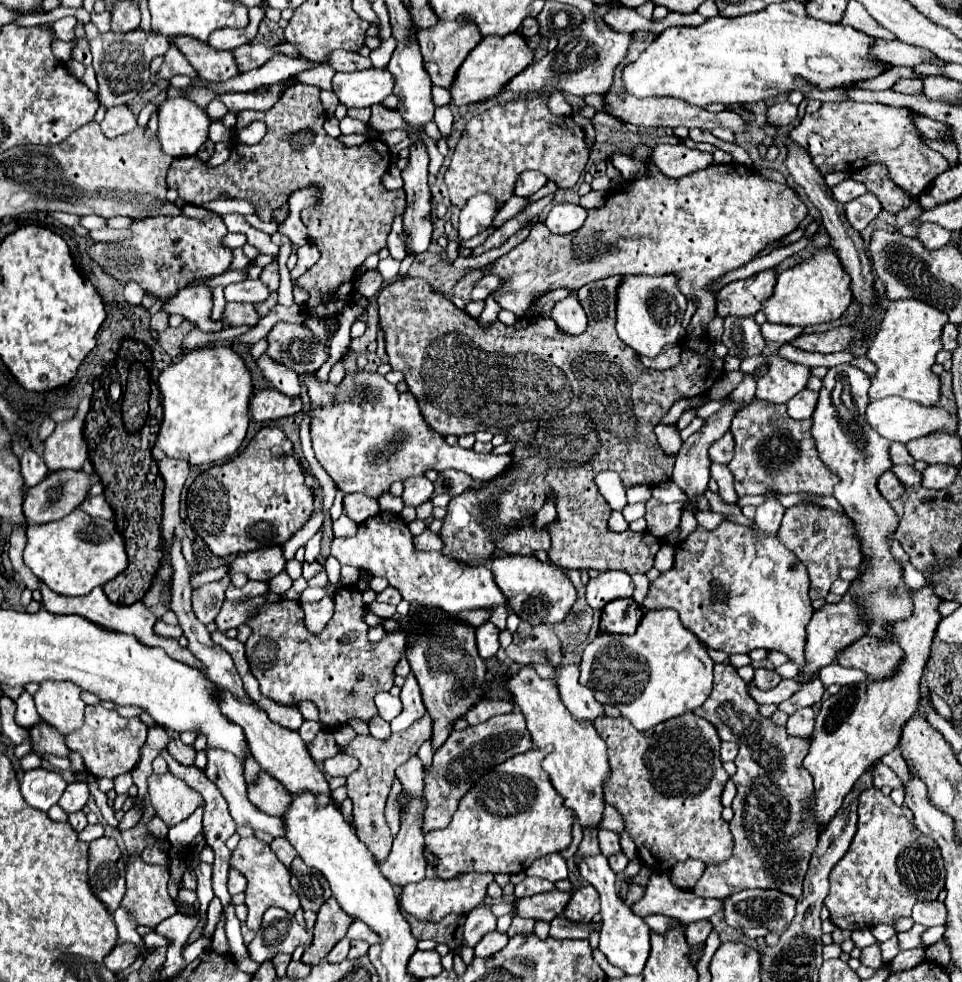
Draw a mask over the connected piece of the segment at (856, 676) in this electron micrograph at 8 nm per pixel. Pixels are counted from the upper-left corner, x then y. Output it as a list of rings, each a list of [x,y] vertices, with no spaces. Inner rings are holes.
[[[831,664],[831,666],[827,666],[827,668],[821,670],[819,680],[823,682],[825,688],[829,688],[831,684],[839,684],[841,686],[845,686],[845,684],[857,684],[857,682],[861,682],[865,676],[867,676],[867,674],[861,672],[861,670],[845,668],[839,666],[839,664]]]

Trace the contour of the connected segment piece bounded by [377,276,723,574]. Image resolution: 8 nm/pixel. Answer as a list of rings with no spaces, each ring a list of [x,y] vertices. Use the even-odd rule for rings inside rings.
[[[611,276],[579,288],[576,296],[589,318],[587,330],[579,336],[559,332],[555,322],[541,316],[519,318],[513,326],[505,326],[497,320],[483,328],[479,320],[467,316],[465,310],[459,310],[443,294],[431,290],[431,286],[421,278],[399,278],[381,290],[377,302],[389,364],[393,370],[403,372],[427,424],[441,436],[460,437],[467,432],[489,430],[491,434],[507,436],[507,442],[515,446],[511,452],[511,456],[515,456],[515,464],[511,464],[503,476],[483,482],[481,488],[469,488],[451,498],[447,504],[447,516],[439,532],[443,540],[443,556],[467,566],[491,562],[497,552],[493,536],[515,530],[517,524],[531,518],[549,496],[555,496],[557,518],[549,524],[552,544],[547,553],[550,562],[561,568],[595,568],[601,572],[627,570],[629,574],[647,572],[653,568],[653,558],[661,548],[661,540],[651,534],[611,532],[607,528],[611,508],[599,494],[595,476],[603,470],[619,472],[625,488],[637,484],[653,488],[671,480],[675,456],[665,456],[655,440],[653,428],[661,422],[677,398],[705,394],[723,374],[723,360],[713,354],[711,340],[683,338],[679,344],[681,364],[677,368],[665,372],[647,370],[639,356],[627,348],[615,332],[615,292],[619,284],[621,276]],[[499,366],[505,368],[505,374],[495,378],[493,368]]]

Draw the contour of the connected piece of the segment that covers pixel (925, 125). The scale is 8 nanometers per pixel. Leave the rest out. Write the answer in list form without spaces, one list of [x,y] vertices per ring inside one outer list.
[[[911,110],[911,118],[913,118],[915,128],[917,128],[921,134],[933,138],[933,140],[937,140],[937,138],[941,136],[941,132],[945,132],[945,126],[943,126],[941,122],[931,120],[931,118],[927,118],[927,116],[919,114],[919,112],[913,112],[913,110]]]

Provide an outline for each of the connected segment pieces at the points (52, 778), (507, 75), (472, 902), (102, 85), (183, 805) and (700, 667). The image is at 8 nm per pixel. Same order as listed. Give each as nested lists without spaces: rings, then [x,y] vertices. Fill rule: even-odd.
[[[45,768],[27,770],[21,780],[21,794],[25,802],[43,812],[47,812],[53,804],[57,804],[65,788],[67,782],[61,778],[61,774]]]
[[[513,32],[509,36],[487,36],[483,38],[465,58],[463,66],[459,68],[459,74],[455,78],[455,84],[451,86],[451,96],[457,106],[479,102],[487,96],[495,96],[501,92],[501,88],[517,76],[523,68],[527,68],[533,60],[533,48],[529,48],[527,40],[519,36],[519,32]]]
[[[469,872],[469,874],[449,880],[425,878],[421,882],[403,886],[403,890],[399,894],[399,904],[407,914],[411,914],[417,920],[439,922],[447,914],[467,914],[471,908],[475,908],[479,902],[483,902],[489,882],[493,882],[493,874],[479,874],[479,872]]]
[[[85,24],[85,34],[89,38],[91,54],[93,54],[93,68],[97,72],[99,82],[99,102],[107,108],[117,104],[129,104],[149,82],[149,64],[155,56],[165,54],[169,48],[169,40],[165,36],[153,34],[153,32],[127,32],[123,36],[113,36],[113,32],[99,34],[95,24]],[[89,32],[89,34],[87,34]]]
[[[167,774],[167,776],[149,776],[149,798],[157,812],[157,816],[167,824],[175,826],[189,818],[195,808],[203,802],[199,792],[183,784],[183,780]]]
[[[633,598],[611,600],[611,604],[603,608],[599,630],[611,634],[597,634],[583,650],[579,682],[591,688],[597,702],[615,706],[637,730],[643,732],[665,720],[683,716],[703,704],[711,694],[715,662],[709,658],[699,638],[679,624],[679,614],[675,610],[653,610],[643,616]]]

